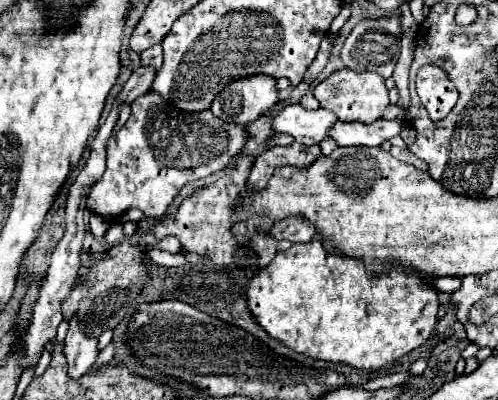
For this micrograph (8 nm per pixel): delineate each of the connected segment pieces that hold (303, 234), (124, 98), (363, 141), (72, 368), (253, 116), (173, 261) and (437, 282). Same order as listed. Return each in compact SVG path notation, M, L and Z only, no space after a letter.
M286 217L272 227L270 235L278 241L288 239L292 243L308 243L316 235L316 227L304 217Z
M140 67L132 73L132 77L126 81L126 85L120 91L120 109L124 103L132 103L136 97L150 91L150 85L154 81L156 71L150 67Z
M380 119L380 121L374 121L372 125L364 125L364 123L358 123L358 121L350 121L350 123L344 123L344 121L338 121L332 131L330 131L330 137L340 145L340 147L350 147L350 145L366 145L366 147L378 147L382 145L384 141L392 139L394 135L398 135L400 127L402 125L400 121L386 121L386 119Z
M74 317L70 321L70 329L68 335L64 339L64 355L68 359L68 375L72 379L82 377L84 373L88 373L88 369L96 363L98 359L98 339L88 337L82 329L80 329L80 317Z
M266 75L234 81L216 95L210 109L222 121L248 125L266 115L278 103L278 91L274 85L276 79Z
M149 249L146 250L149 260L153 263L163 267L179 267L185 264L186 259L180 254L171 254L160 249Z
M434 277L434 287L438 291L446 291L446 293L454 293L456 287L460 287L460 279L458 277Z

